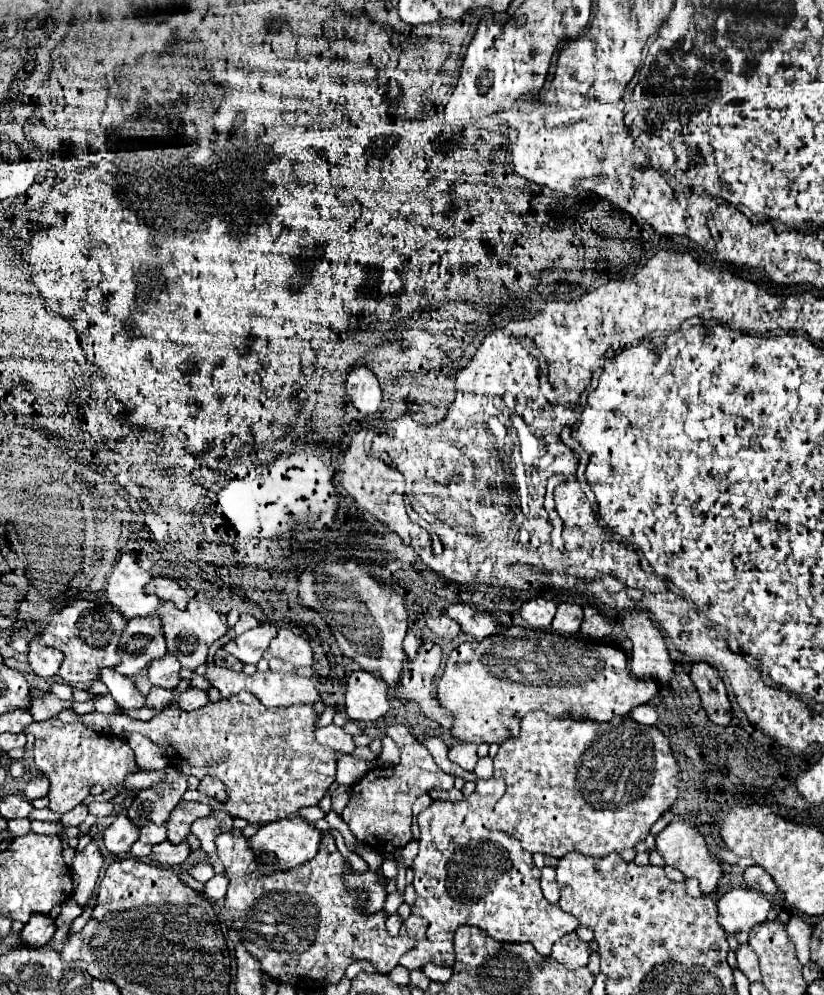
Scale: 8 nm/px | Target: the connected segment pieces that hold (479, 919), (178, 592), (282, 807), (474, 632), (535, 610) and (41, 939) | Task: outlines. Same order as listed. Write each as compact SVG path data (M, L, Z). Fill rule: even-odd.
M478 779L476 791L462 799L460 803L434 801L428 809L418 815L420 825L420 853L412 865L414 869L414 889L416 903L412 905L410 917L402 923L400 935L412 937L416 945L400 957L400 965L408 971L422 969L426 963L452 967L454 963L454 933L460 925L476 925L484 929L496 941L530 941L534 949L548 957L552 943L566 933L576 931L578 921L564 913L558 905L552 905L544 899L540 889L540 869L532 861L532 853L528 853L518 839L504 835L498 829L494 805L506 793L506 783L502 779Z
M154 577L146 587L144 593L148 595L158 595L162 601L172 601L178 609L184 609L188 603L188 595L186 591L174 581L174 579L166 579L166 577Z
M242 691L232 699L222 699L218 703L208 703L196 711L182 711L178 707L166 707L150 721L136 721L124 713L104 715L104 713L90 713L78 715L78 721L88 725L90 729L100 731L102 735L120 735L124 731L140 733L148 737L152 743L164 749L168 763L180 769L184 775L194 775L198 779L206 775L218 777L228 793L224 809L232 817L242 817L250 823L270 823L284 817L294 817L300 807L318 805L328 787L334 783L336 775L336 757L334 751L316 743L314 739L314 723L316 713L312 707L264 707L258 699Z
M450 605L448 609L444 609L444 615L454 619L460 625L460 629L476 641L482 641L498 629L498 621L494 615L486 611L476 611L468 605Z
M530 599L522 605L522 619L532 627L548 627L556 613L556 603L548 599Z
M34 915L22 929L20 933L20 941L26 947L40 947L50 943L52 935L54 935L54 919L50 919L48 915Z

